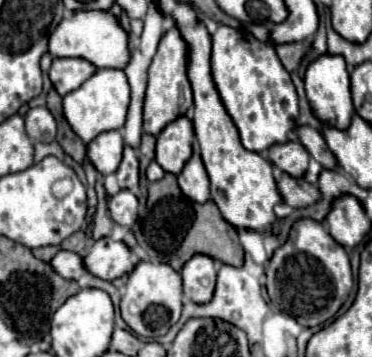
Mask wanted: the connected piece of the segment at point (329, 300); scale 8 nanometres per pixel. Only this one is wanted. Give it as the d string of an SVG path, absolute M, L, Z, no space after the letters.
M300 219L292 225L286 243L274 251L266 277L272 305L304 327L318 327L332 319L352 289L348 253L332 239L326 227L314 219Z

